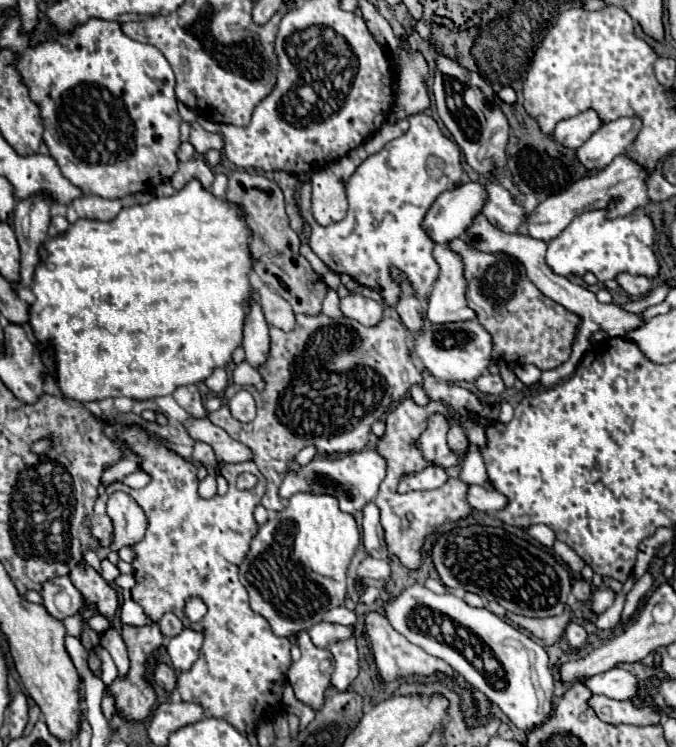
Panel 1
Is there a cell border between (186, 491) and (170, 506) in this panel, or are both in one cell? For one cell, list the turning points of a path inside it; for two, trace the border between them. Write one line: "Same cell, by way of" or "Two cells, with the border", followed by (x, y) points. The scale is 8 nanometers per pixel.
Same cell, by way of (178, 500)

